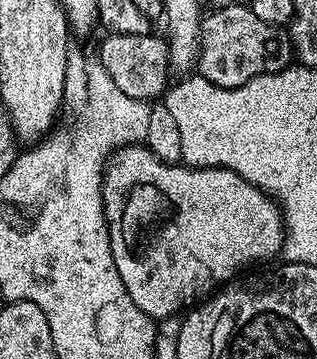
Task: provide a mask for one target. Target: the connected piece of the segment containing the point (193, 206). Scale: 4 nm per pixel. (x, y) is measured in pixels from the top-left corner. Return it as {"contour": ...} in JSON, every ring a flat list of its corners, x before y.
{"contour":[[144,146,118,148,113,153,101,182,101,197,111,242,111,258,115,258,115,270,119,270,119,278,123,278,123,286,127,286,127,294,131,294,131,302,135,302,135,306,139,306,143,314,152,316,157,322,165,322,176,317,173,315,177,311,180,313,196,305,214,290,230,283,240,273,237,272,240,268,245,268,248,264,257,264,260,260,269,260,276,252,278,255,285,242,285,218,280,203,267,195,264,188,256,188,250,180,244,180,239,174,226,168,190,168,180,163,165,164,159,158,155,158,151,149]]}

